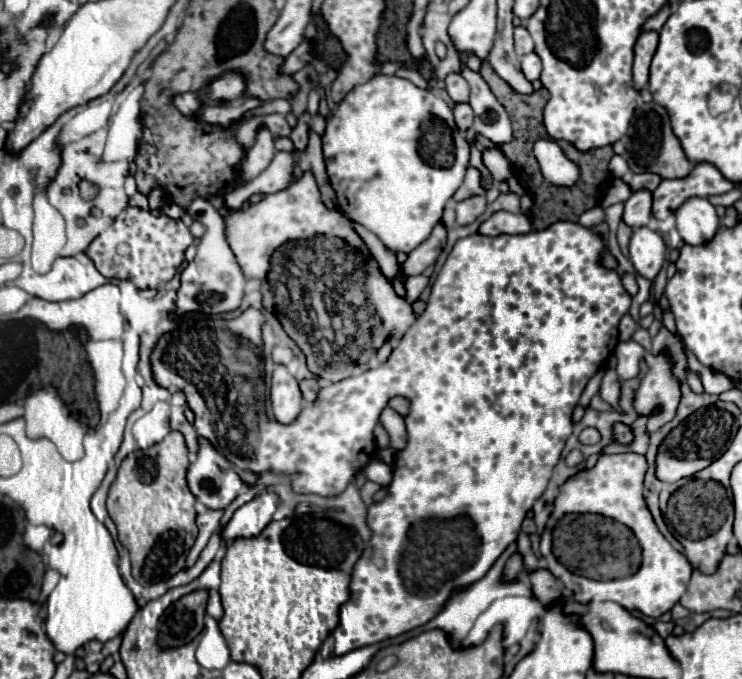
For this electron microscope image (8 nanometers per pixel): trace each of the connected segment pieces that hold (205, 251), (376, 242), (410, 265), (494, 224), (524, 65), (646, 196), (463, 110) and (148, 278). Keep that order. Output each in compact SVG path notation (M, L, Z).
M193 200L193 204L187 210L191 218L199 220L207 232L201 238L201 244L197 246L197 256L181 274L181 288L177 292L177 314L183 312L193 312L199 308L213 308L217 314L221 312L231 312L237 310L243 298L243 288L245 288L245 276L233 256L233 250L227 244L225 238L225 220L219 214L217 208L211 206L209 200Z
M353 224L355 232L361 236L361 240L367 244L371 256L377 260L383 276L393 282L399 276L399 264L395 258L395 252L391 252L389 248L385 248L385 244L381 244L381 240L377 236L373 236L373 232L369 232L365 226L361 224Z
M437 224L429 236L429 240L425 240L421 246L417 246L413 252L407 254L407 260L401 264L401 272L405 276L417 276L423 274L423 270L427 266L433 266L437 260L437 254L443 250L447 242L447 230L443 224Z
M495 212L479 226L479 234L483 236L499 236L499 234L525 234L531 230L531 222L525 214L513 212Z
M535 52L525 54L525 56L521 58L521 70L523 70L523 74L525 74L525 78L527 78L529 82L539 80L539 74L541 74L541 58L539 58Z
M639 190L635 194L631 194L631 198L625 202L625 210L623 210L623 222L629 228L641 228L641 226L649 226L651 224L651 192L647 190Z
M457 104L455 106L455 124L461 132L465 132L467 128L473 126L473 110L469 108L469 104Z
M125 208L117 220L89 246L87 256L105 278L131 280L139 290L161 288L185 260L185 250L193 244L189 228L169 216L153 216L149 210Z

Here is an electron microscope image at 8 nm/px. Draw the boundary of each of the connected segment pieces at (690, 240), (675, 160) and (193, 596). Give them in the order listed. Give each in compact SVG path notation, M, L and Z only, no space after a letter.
M689 198L685 204L681 204L681 208L677 208L675 218L677 230L685 244L705 244L713 240L719 230L719 216L707 198Z
M655 102L641 104L635 110L629 136L625 140L625 160L631 168L631 172L653 172L661 176L663 180L673 180L673 178L685 178L691 172L691 162L687 160L677 136L671 130L667 110Z
M195 590L173 602L159 620L159 634L157 634L159 646L163 650L179 648L197 638L201 632L191 632L191 626L193 630L201 630L205 604L207 604L207 590Z

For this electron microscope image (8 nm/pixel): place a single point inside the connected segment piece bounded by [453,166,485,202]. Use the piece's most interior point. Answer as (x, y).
(472, 185)

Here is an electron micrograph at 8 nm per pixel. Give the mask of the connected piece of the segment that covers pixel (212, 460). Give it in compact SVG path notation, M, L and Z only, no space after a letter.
M199 438L197 460L187 468L187 484L193 496L213 510L227 508L243 488L243 480L231 462L205 438Z

